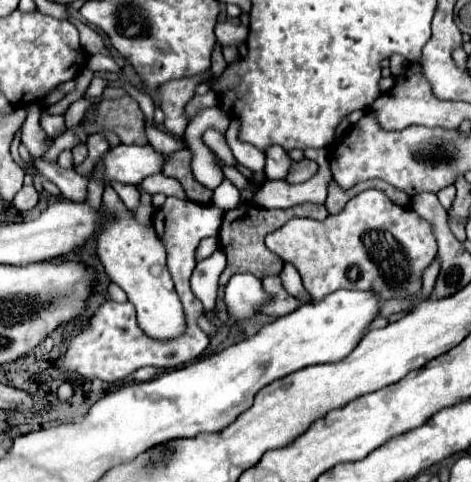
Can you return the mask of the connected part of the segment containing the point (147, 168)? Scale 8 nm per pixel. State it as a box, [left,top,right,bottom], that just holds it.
[104,145,168,185]

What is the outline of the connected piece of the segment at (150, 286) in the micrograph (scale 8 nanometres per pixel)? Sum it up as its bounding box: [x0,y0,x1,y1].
[96,187,186,341]

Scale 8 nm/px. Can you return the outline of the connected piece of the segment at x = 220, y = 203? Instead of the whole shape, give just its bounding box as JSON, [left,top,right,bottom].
[214,179,240,211]

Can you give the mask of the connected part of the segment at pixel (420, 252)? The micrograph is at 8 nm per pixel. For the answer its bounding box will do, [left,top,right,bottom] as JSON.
[266,189,438,303]

